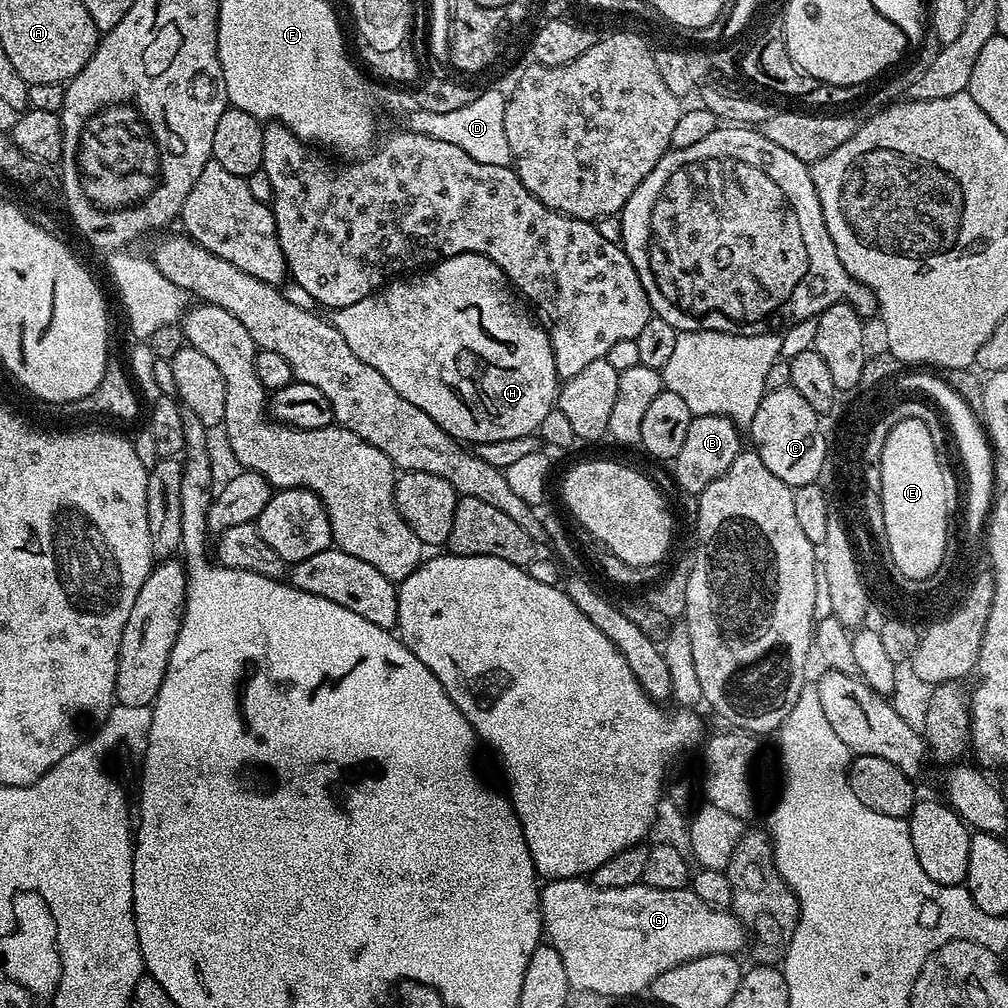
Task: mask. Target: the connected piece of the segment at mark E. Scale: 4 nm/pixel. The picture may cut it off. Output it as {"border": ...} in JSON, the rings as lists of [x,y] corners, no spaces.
{"border":[[[919,415],[898,422],[888,434],[878,461],[880,511],[886,526],[891,557],[910,574],[932,572],[942,550],[942,525],[954,516],[952,484],[940,465],[936,440]]]}

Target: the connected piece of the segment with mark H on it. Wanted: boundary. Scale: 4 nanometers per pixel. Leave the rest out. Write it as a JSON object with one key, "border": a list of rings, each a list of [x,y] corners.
{"border":[[[463,252],[415,274],[393,279],[362,298],[362,302],[354,302],[354,306],[335,309],[330,322],[346,338],[346,346],[366,366],[374,366],[406,402],[414,402],[422,414],[430,414],[457,442],[475,446],[539,433],[542,418],[557,407],[554,350],[547,327],[535,324],[531,315],[493,260],[482,254]]]}

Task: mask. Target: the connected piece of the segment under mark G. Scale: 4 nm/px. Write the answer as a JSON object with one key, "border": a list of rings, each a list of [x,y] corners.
{"border":[[[588,878],[549,880],[540,888],[540,919],[542,921],[542,932],[547,943],[551,944],[554,950],[558,950],[559,956],[562,957],[562,966],[566,969],[569,989],[592,991],[604,996],[608,992],[630,992],[640,988],[645,980],[654,979],[658,974],[666,974],[666,970],[670,970],[682,962],[690,962],[694,958],[702,958],[710,954],[731,956],[739,953],[739,948],[744,944],[744,936],[746,940],[746,929],[737,916],[722,908],[706,906],[706,902],[702,902],[702,898],[698,898],[698,894],[694,894],[691,887],[679,888],[678,890],[658,890],[643,882],[621,888],[598,888]]]}

